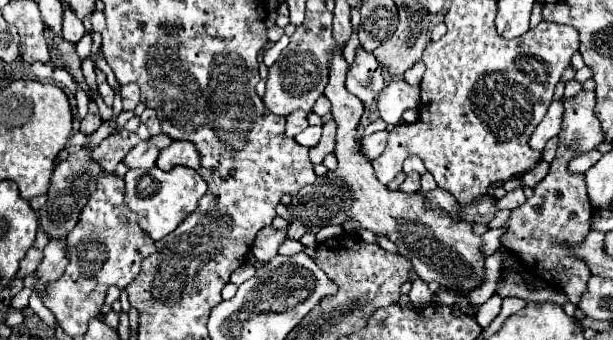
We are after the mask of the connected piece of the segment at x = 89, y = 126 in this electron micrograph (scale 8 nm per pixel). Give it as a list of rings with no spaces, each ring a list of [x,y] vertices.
[[[90,100],[90,110],[88,110],[88,114],[84,116],[84,120],[80,122],[80,132],[82,134],[86,134],[86,136],[90,136],[92,132],[96,132],[98,130],[98,126],[102,124],[102,118],[100,118],[100,112],[98,112],[98,106],[96,106],[96,102],[94,100]]]

